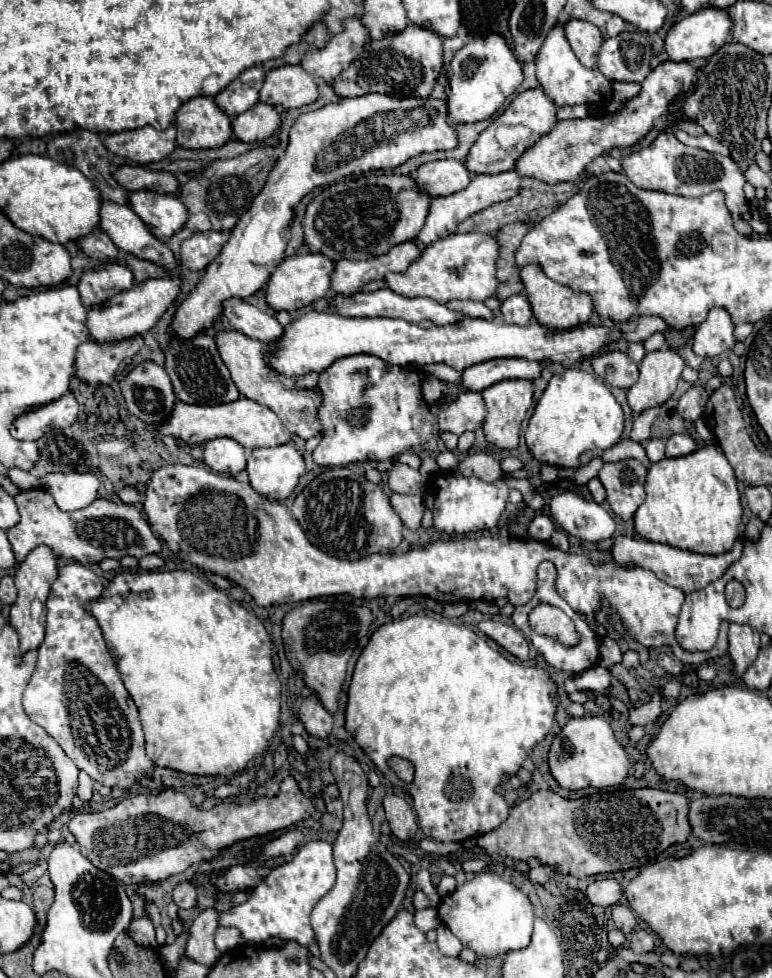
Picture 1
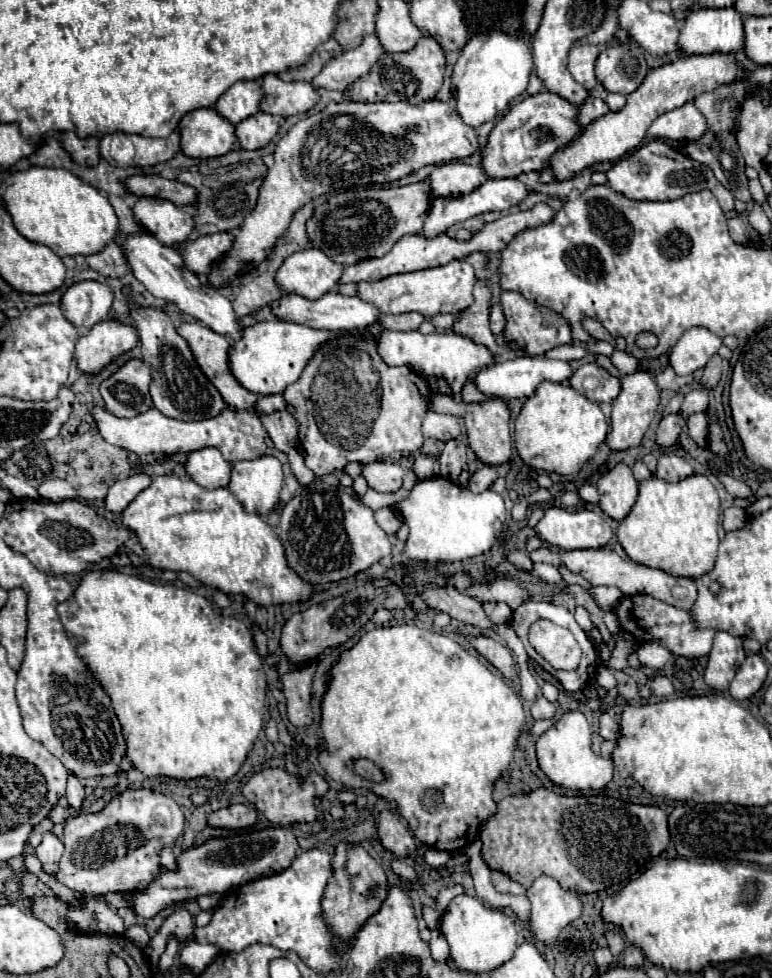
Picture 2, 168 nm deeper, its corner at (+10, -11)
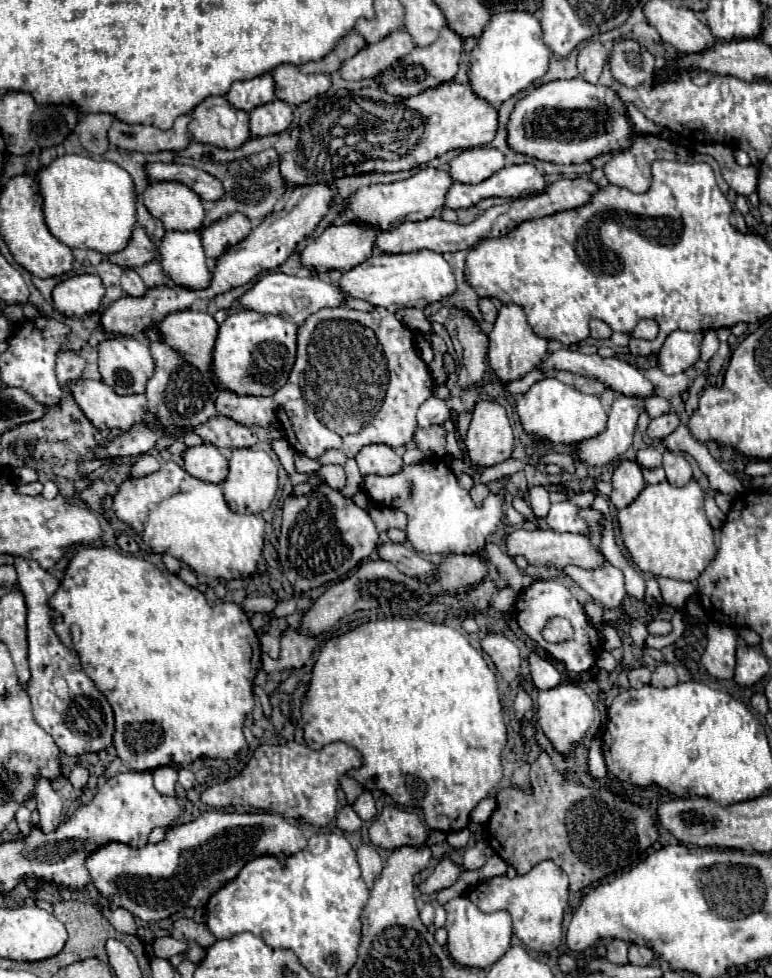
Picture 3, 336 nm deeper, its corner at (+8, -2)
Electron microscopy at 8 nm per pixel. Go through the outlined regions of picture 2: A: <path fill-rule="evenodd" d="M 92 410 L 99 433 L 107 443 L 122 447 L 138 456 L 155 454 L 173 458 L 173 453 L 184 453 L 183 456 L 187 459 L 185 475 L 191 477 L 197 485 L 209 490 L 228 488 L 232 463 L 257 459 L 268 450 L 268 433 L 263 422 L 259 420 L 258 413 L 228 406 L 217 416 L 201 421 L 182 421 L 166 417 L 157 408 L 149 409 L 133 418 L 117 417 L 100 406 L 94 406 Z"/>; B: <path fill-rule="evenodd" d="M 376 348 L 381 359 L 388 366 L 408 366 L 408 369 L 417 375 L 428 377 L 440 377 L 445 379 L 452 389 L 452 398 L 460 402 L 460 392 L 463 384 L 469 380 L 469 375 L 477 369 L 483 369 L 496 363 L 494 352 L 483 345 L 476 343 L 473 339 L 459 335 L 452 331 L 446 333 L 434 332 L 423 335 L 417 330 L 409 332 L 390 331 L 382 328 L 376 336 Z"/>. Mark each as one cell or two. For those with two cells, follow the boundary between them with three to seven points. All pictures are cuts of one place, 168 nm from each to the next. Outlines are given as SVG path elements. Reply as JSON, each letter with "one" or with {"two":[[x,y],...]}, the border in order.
{"A":{"two":[[186,456],[193,450],[204,446],[213,446],[231,464]]},"B":"one"}

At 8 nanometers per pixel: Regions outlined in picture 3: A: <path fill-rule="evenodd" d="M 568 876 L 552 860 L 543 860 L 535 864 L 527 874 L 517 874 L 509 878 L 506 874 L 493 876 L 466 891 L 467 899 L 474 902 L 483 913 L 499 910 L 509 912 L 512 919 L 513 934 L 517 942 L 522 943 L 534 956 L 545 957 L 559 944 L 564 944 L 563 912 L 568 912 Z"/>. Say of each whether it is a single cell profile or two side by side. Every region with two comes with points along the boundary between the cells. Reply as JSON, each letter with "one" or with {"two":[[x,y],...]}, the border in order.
{"A":"one"}

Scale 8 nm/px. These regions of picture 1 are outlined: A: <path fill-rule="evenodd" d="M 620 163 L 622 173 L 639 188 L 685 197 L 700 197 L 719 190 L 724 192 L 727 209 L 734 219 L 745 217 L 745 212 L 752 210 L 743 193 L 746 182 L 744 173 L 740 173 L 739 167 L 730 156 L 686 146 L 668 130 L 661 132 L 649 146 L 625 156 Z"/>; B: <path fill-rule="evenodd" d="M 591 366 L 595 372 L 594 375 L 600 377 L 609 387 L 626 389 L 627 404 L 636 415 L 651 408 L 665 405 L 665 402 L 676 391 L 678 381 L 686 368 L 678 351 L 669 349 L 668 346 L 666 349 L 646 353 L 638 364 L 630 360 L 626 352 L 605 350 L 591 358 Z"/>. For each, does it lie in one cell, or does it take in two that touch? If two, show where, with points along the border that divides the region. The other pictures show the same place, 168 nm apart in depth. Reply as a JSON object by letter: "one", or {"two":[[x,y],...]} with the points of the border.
{"A":"one","B":{"two":[[638,364],[638,378],[633,385],[626,389]]}}

